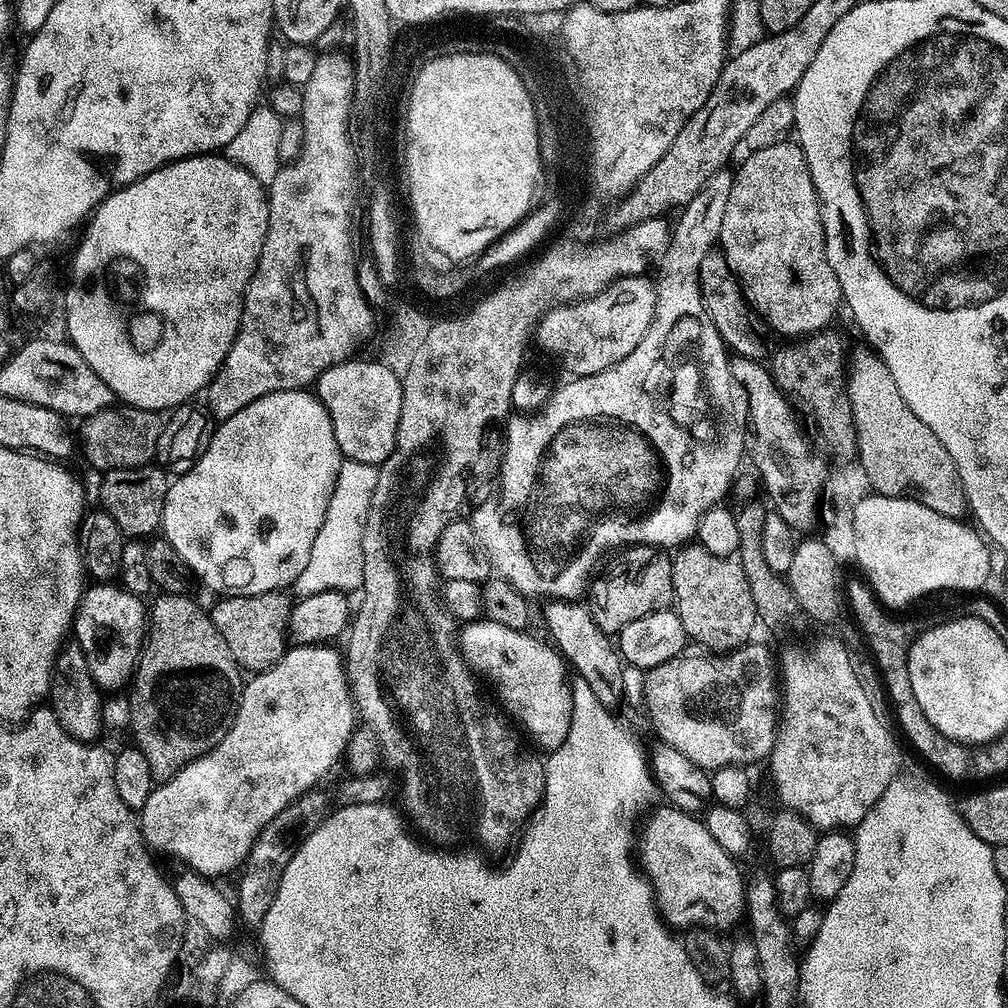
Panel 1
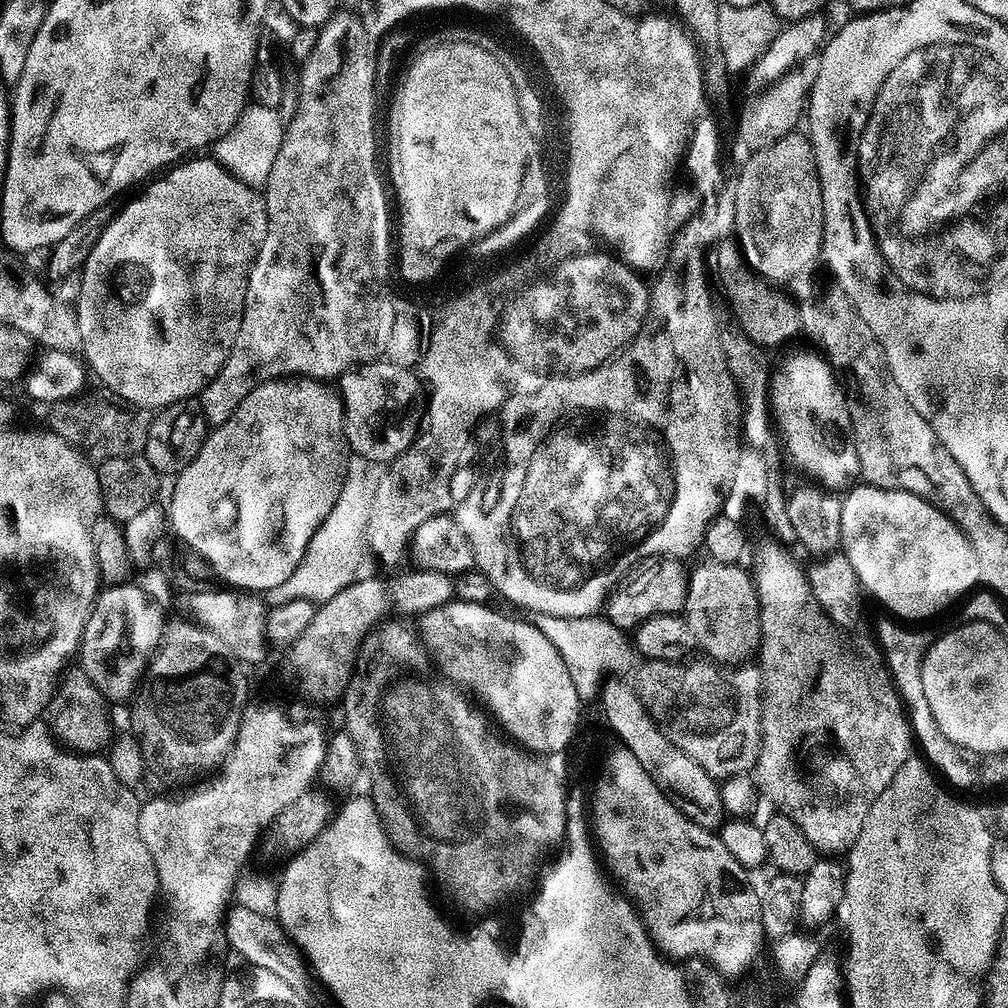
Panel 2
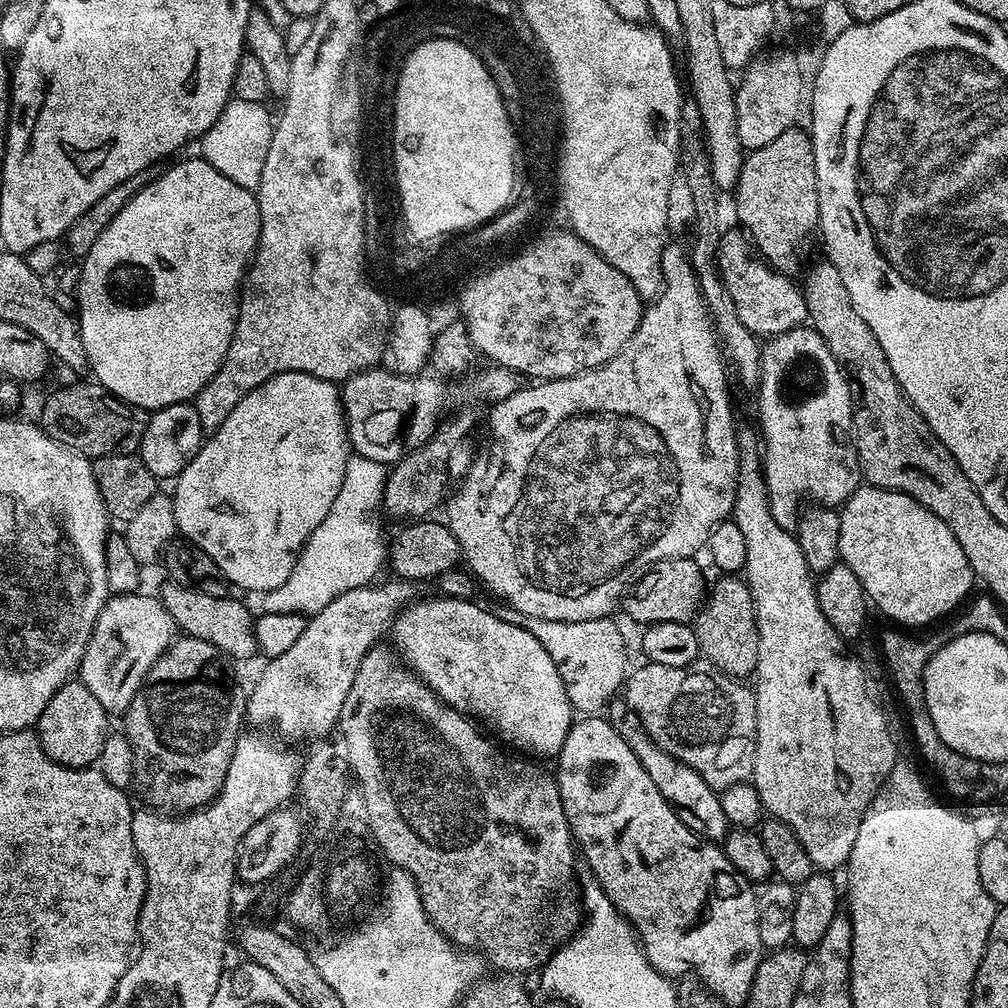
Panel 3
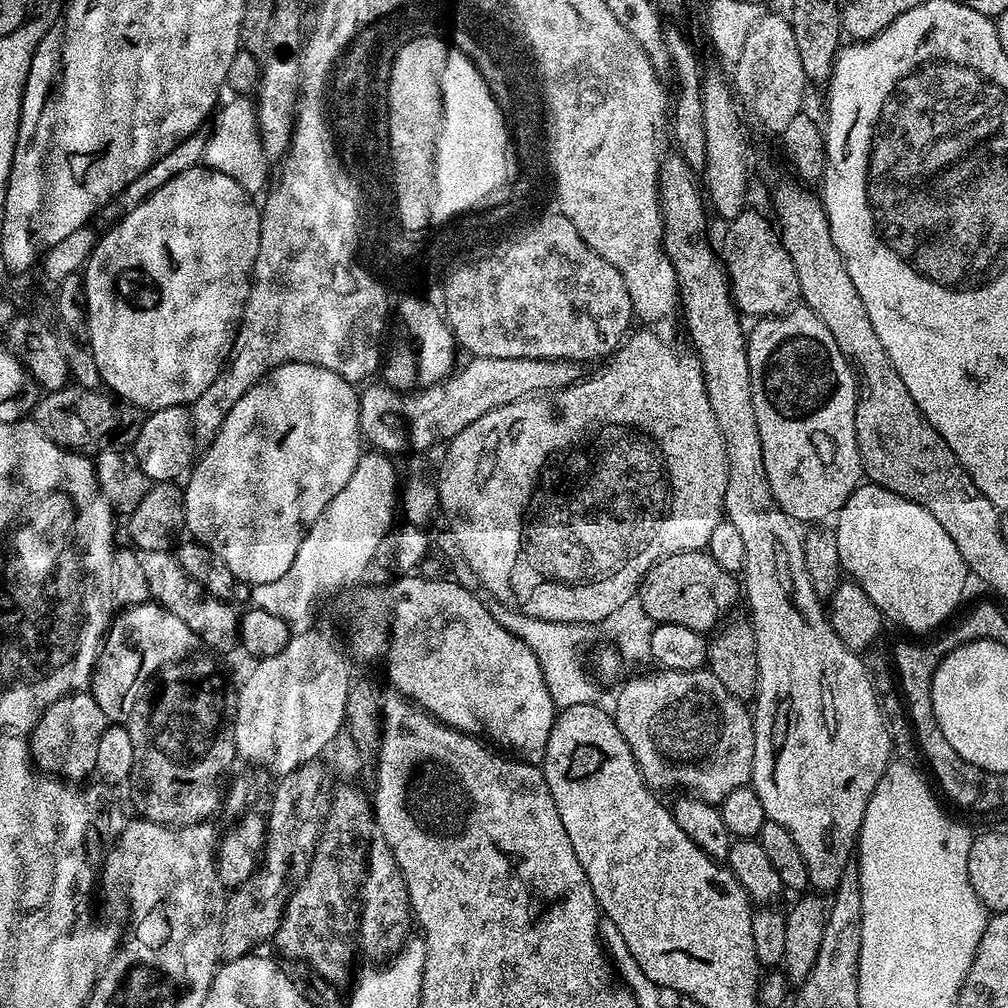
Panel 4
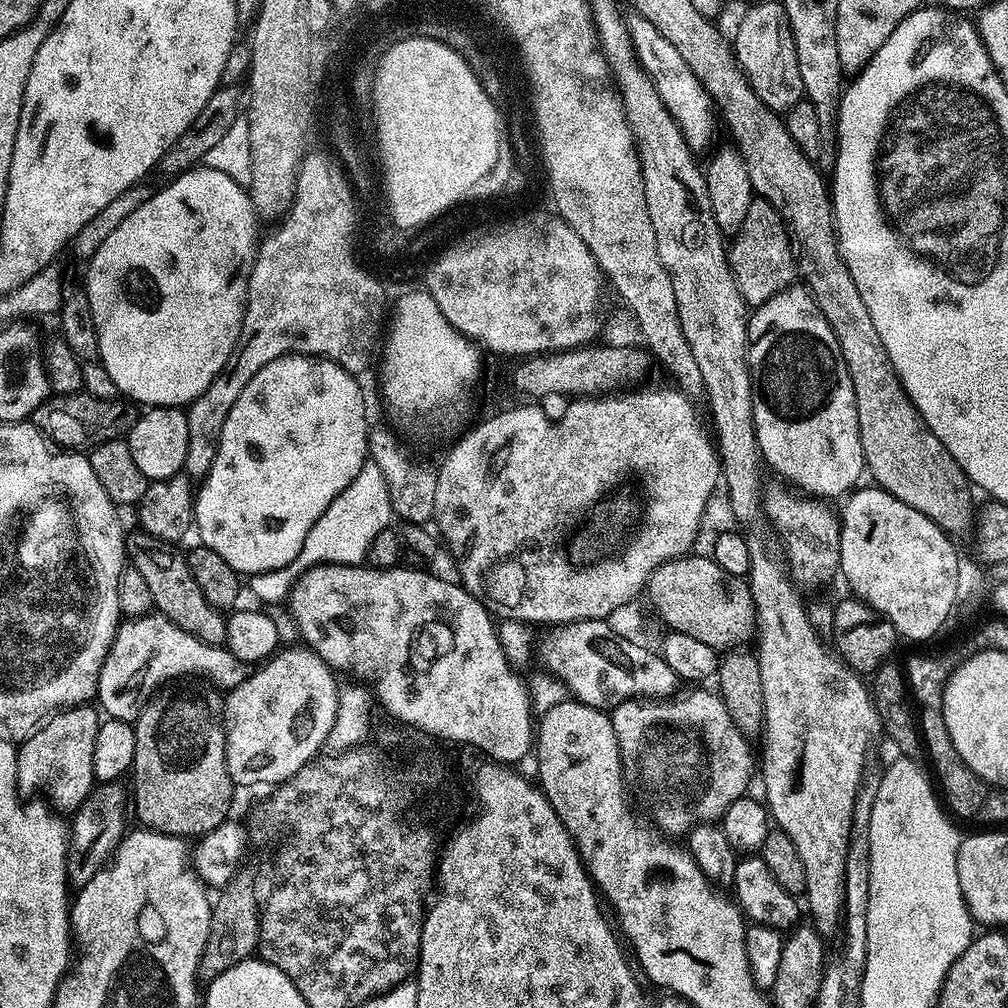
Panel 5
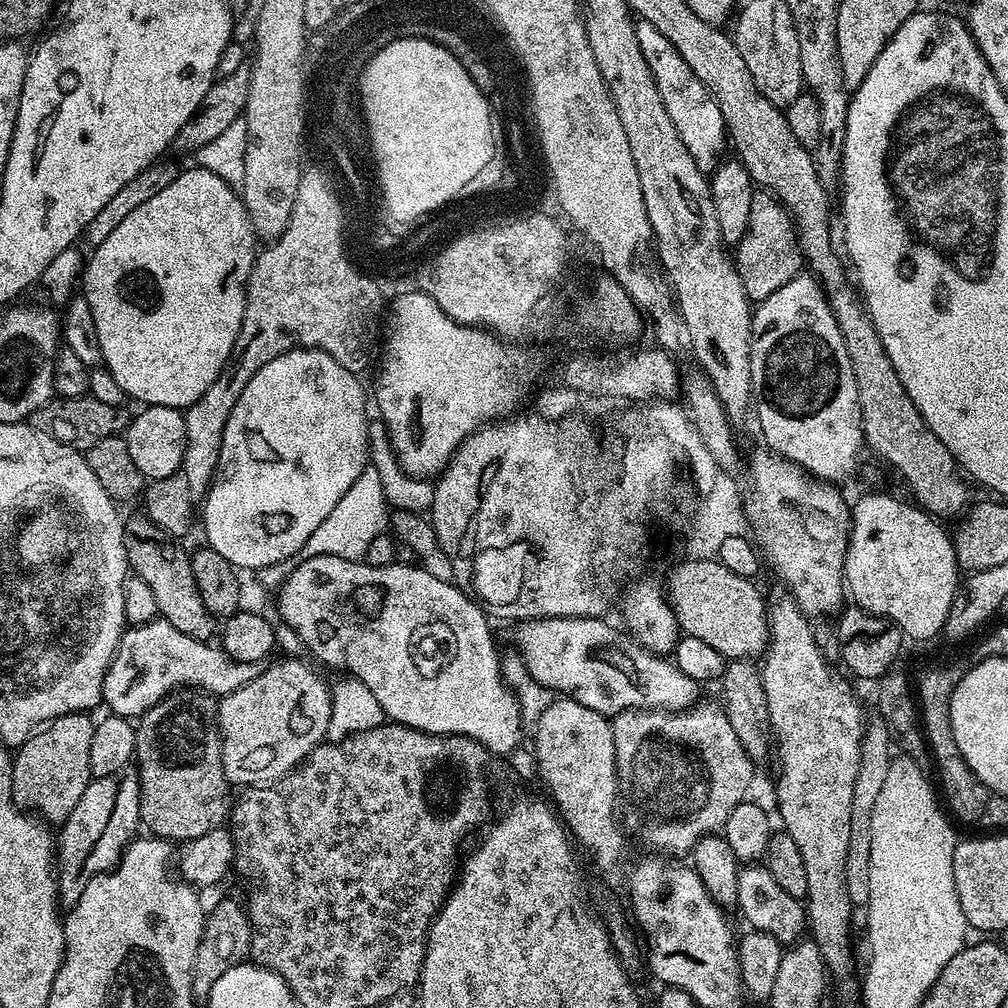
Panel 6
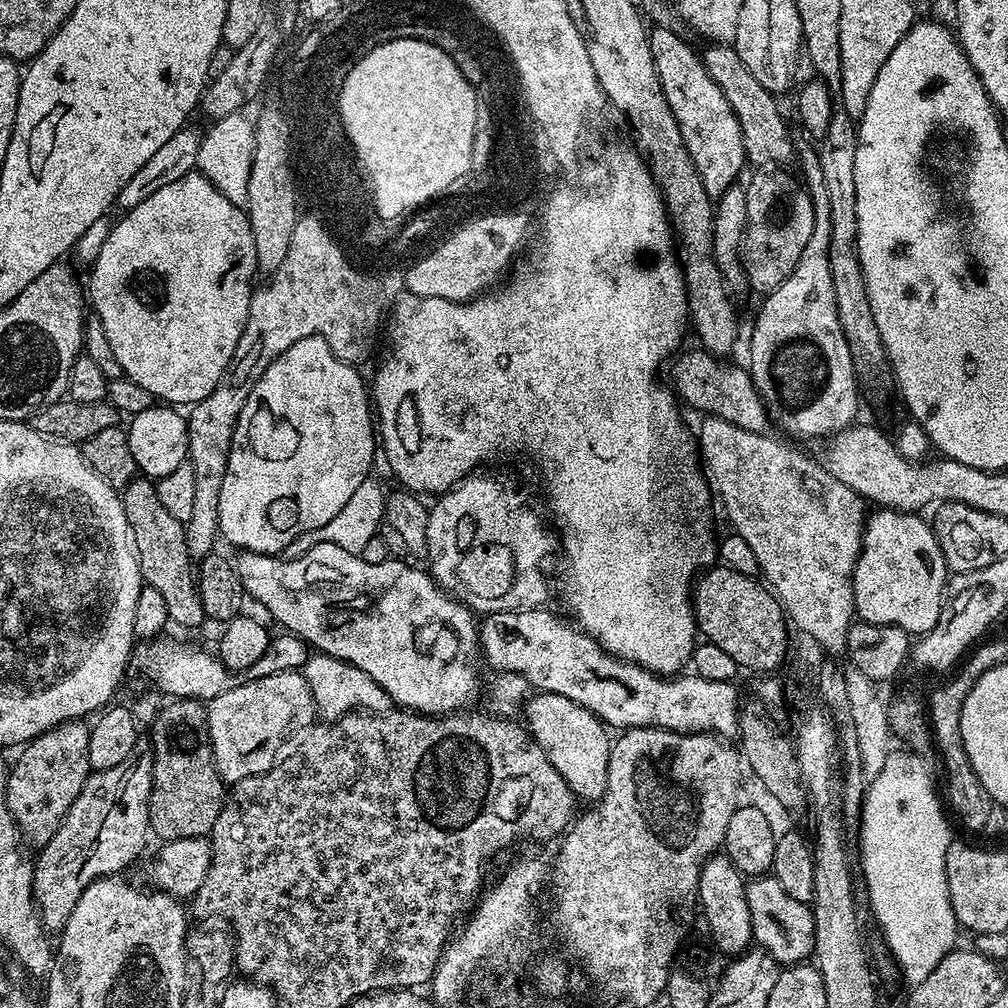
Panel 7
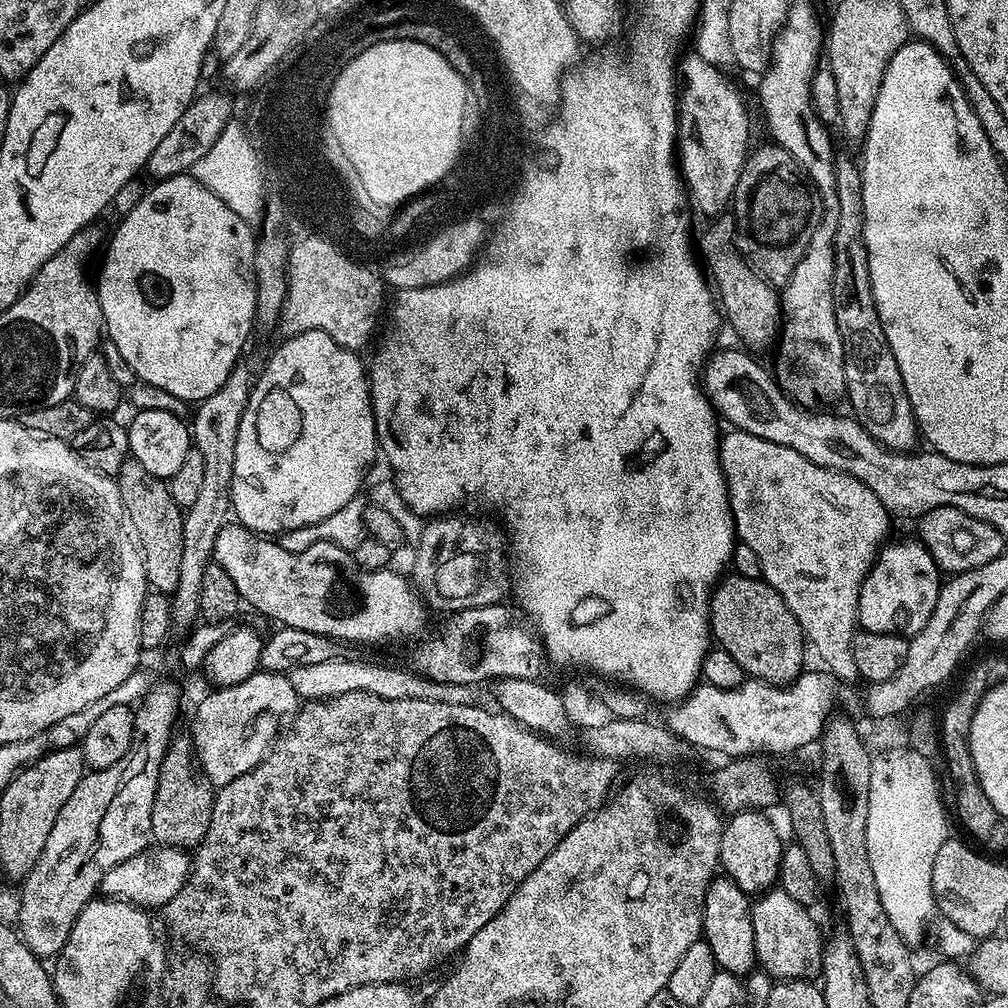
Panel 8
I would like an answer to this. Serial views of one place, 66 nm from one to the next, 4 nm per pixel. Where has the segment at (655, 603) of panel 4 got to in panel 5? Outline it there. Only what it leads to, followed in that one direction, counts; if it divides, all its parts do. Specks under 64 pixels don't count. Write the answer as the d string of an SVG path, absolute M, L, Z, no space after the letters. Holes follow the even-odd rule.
M685 554L679 556L676 560L668 560L665 564L660 564L655 568L655 570L650 574L648 583L646 585L646 597L648 596L647 603L650 605L652 603L652 608L654 611L660 615L660 620L665 625L665 629L671 630L673 632L681 632L682 634L690 634L690 638L698 638L698 642L706 642L706 646L717 650L732 650L737 646L743 645L740 644L748 635L753 635L754 629L757 627L756 622L756 609L752 606L752 594L748 587L747 579L731 576L726 574L726 570L722 570L722 566L718 566L712 561L711 555L704 554L704 556L696 556L697 554Z

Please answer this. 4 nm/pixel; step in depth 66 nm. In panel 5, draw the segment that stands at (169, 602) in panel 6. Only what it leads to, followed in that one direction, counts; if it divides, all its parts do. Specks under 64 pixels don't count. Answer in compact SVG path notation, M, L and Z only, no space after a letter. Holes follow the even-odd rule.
M140 536L134 537L133 540L131 537L127 541L126 556L131 567L136 568L138 574L142 574L146 586L150 589L150 598L155 611L182 630L186 630L186 634L194 634L194 638L207 644L223 645L226 640L225 613L209 605L203 597L194 574L188 568L185 553L175 552L172 549L175 547L167 543Z

